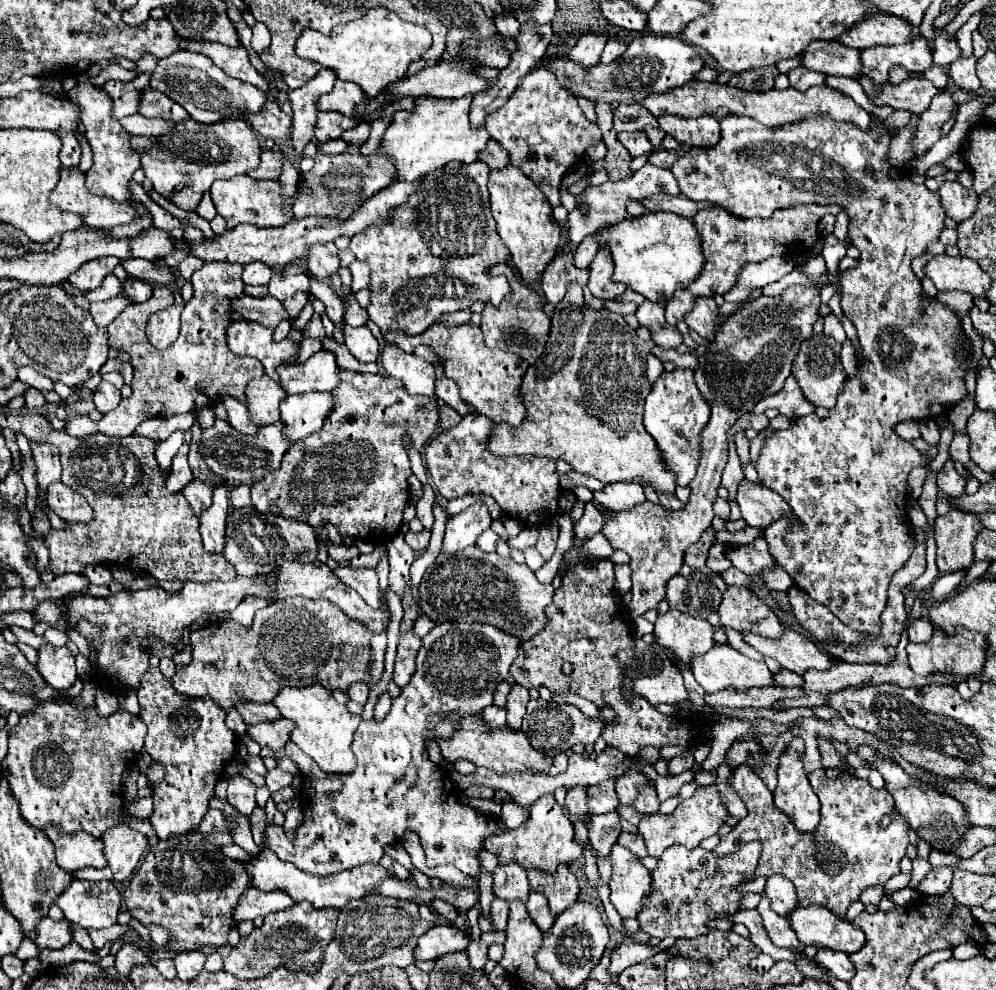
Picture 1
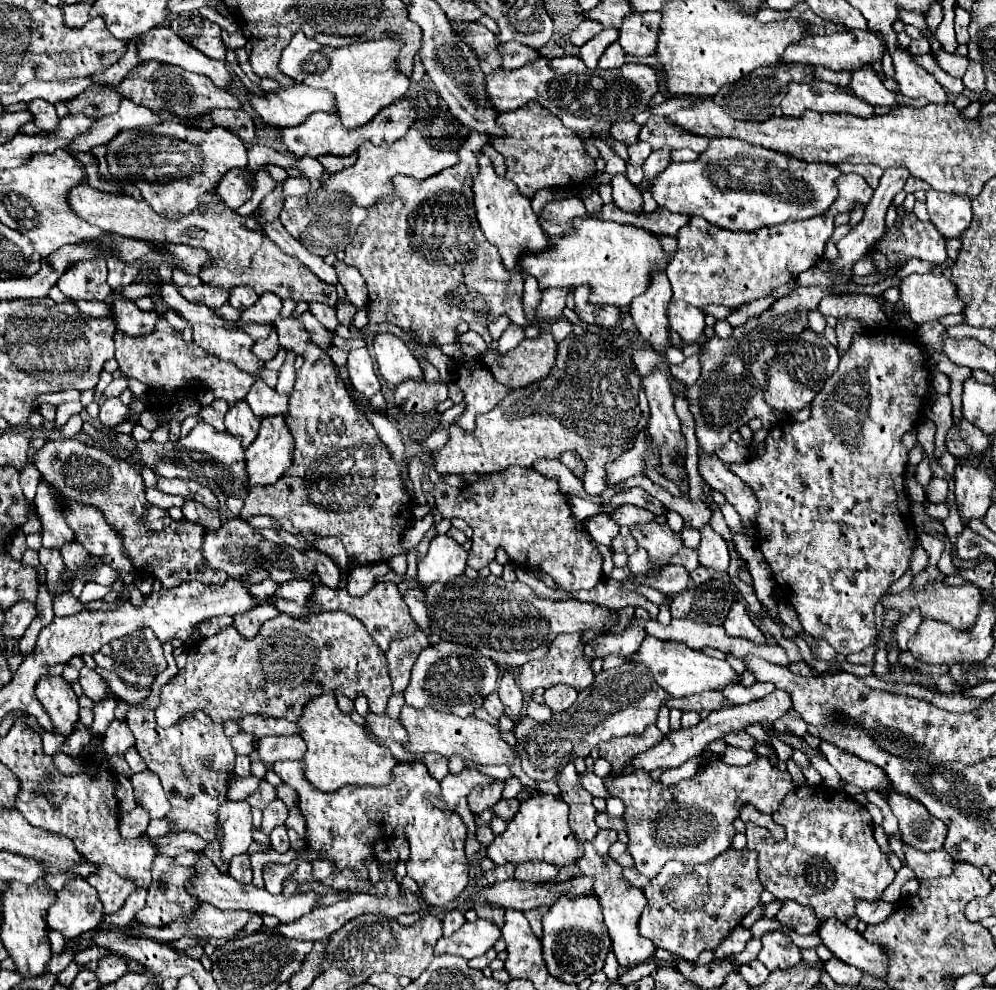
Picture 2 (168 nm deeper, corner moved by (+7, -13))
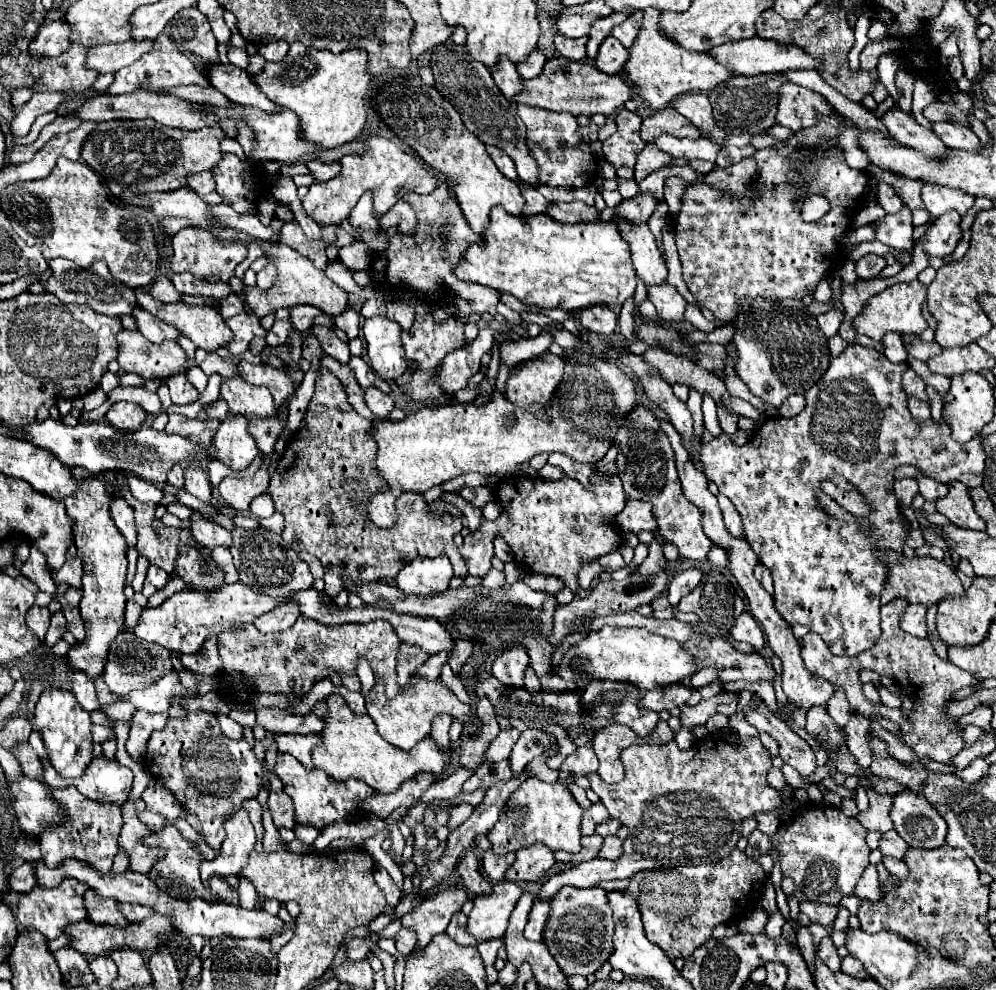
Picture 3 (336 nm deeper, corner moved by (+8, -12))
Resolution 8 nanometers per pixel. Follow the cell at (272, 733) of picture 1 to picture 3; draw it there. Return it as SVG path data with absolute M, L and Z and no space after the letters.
M274 734L274 742L276 742L278 752L292 754L306 768L314 768L310 752L312 752L312 748L316 748L320 744L320 736L316 736L316 734L314 736L312 734L308 734L308 736L300 736L300 734Z

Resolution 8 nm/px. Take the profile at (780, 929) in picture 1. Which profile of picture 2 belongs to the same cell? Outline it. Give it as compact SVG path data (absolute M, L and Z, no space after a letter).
M779 931L773 933L765 933L763 935L763 949L759 953L759 961L769 969L769 971L779 971L779 969L787 969L793 967L801 961L801 953L799 947L795 947L791 943L789 937L785 937Z

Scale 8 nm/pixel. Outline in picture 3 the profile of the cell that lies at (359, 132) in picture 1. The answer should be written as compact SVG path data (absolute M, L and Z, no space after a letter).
M310 160L308 164L306 164L308 168L310 168L310 172L312 172L312 176L316 178L316 180L320 180L320 182L326 182L326 180L332 180L332 178L336 178L340 172L342 172L342 166L340 166L340 162L330 162L330 164L322 164L320 160Z

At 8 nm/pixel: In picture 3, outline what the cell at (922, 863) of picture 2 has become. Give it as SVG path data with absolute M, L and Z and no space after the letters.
M890 830L890 832L884 832L884 834L882 834L878 850L880 850L884 856L902 860L902 858L906 856L906 852L908 852L908 846L906 846L906 842L898 836L896 830Z

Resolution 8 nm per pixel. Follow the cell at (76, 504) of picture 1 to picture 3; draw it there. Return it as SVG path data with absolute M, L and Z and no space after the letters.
M114 500L110 504L110 516L120 530L120 534L126 538L128 548L136 546L136 526L134 526L134 514L132 508L124 500Z

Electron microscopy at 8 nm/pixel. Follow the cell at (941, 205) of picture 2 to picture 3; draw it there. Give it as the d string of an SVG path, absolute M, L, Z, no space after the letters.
M924 184L922 202L924 202L926 210L936 218L942 216L948 210L956 210L960 216L964 216L974 206L974 196L970 196L962 190L946 188L946 186L928 186L928 184Z

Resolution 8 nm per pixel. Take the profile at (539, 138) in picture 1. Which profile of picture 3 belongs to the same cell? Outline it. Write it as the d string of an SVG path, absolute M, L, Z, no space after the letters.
M518 106L518 116L526 124L526 146L538 164L538 180L546 186L580 188L592 182L596 172L596 160L590 146L582 142L576 132L578 122L570 114L556 114L552 110L536 110L530 106Z

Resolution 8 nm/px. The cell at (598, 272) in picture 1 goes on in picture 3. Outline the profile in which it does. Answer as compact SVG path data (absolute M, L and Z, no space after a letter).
M588 306L588 310L578 312L578 322L590 332L610 336L616 330L618 318L608 306Z

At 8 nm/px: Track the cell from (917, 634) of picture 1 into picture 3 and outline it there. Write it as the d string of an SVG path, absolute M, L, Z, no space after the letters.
M910 604L902 618L900 618L900 628L912 636L918 638L926 638L928 636L928 628L926 628L926 608L918 606L918 604Z

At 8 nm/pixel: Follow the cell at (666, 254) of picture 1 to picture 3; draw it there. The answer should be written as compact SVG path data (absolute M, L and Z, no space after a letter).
M500 206L492 210L492 222L488 234L484 234L486 248L470 246L462 264L454 270L460 280L478 282L490 286L500 292L508 292L516 296L526 306L540 306L540 308L562 308L568 312L578 312L580 308L592 304L606 304L606 306L622 306L636 290L636 272L630 258L630 246L620 236L620 230L614 222L578 222L578 224L564 224L548 214L538 214L536 218L520 218L512 216Z

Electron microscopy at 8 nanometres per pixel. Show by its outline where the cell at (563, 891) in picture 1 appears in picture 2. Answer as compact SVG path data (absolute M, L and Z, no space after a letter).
M519 863L515 869L517 881L553 883L555 877L557 877L557 867L549 867L549 863Z

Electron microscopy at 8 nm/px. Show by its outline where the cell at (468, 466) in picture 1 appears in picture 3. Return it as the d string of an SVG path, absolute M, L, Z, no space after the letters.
M612 476L612 480L598 478L598 482L594 482L594 492L584 490L582 484L572 478L562 478L556 482L538 478L510 478L498 484L494 496L502 508L500 516L494 522L482 518L480 528L472 532L460 548L468 574L472 576L486 576L494 556L494 538L500 536L514 552L514 560L520 568L544 576L556 576L572 592L576 592L580 588L578 572L582 564L598 560L614 546L622 544L622 532L612 526L612 518L616 518L626 502L622 480L618 476Z

